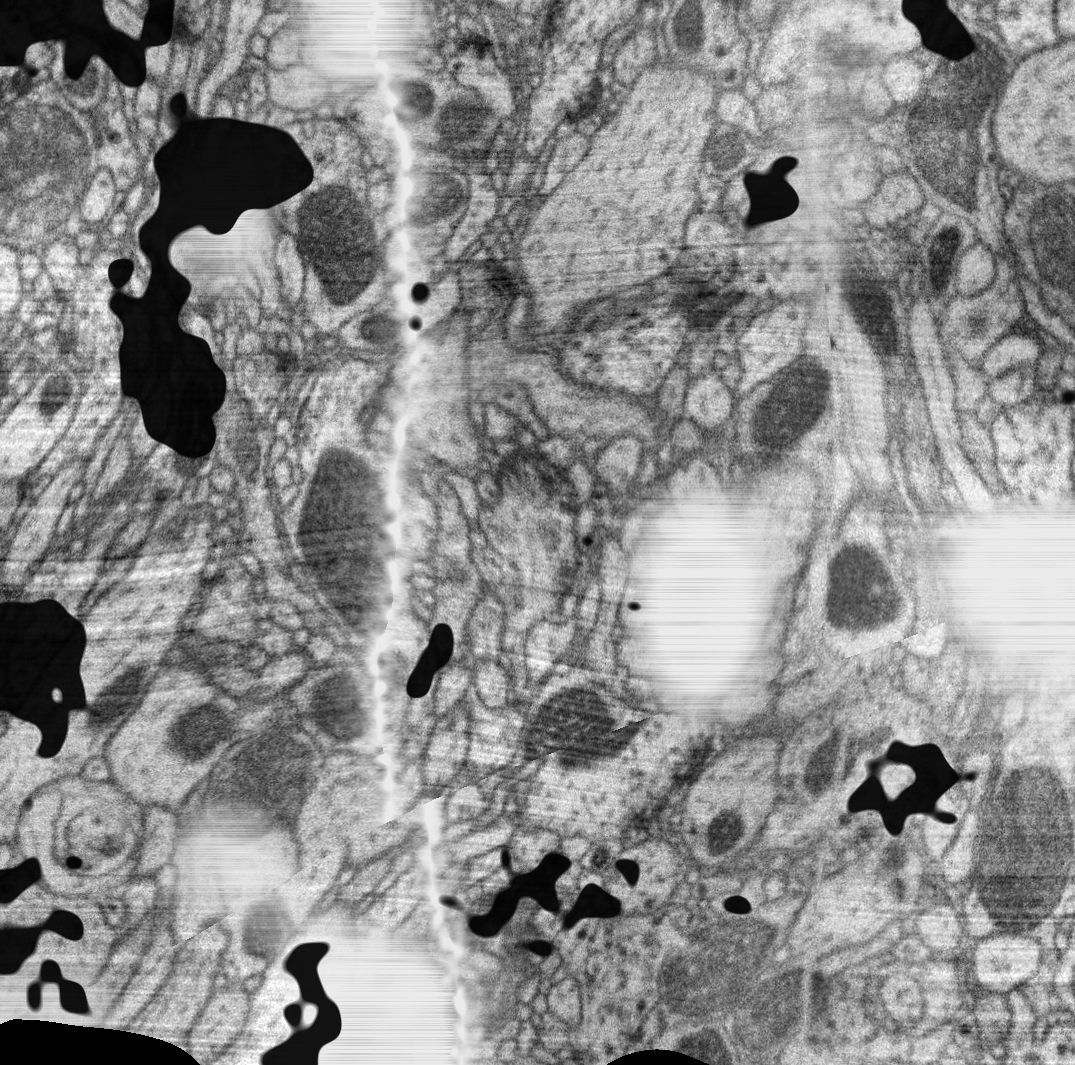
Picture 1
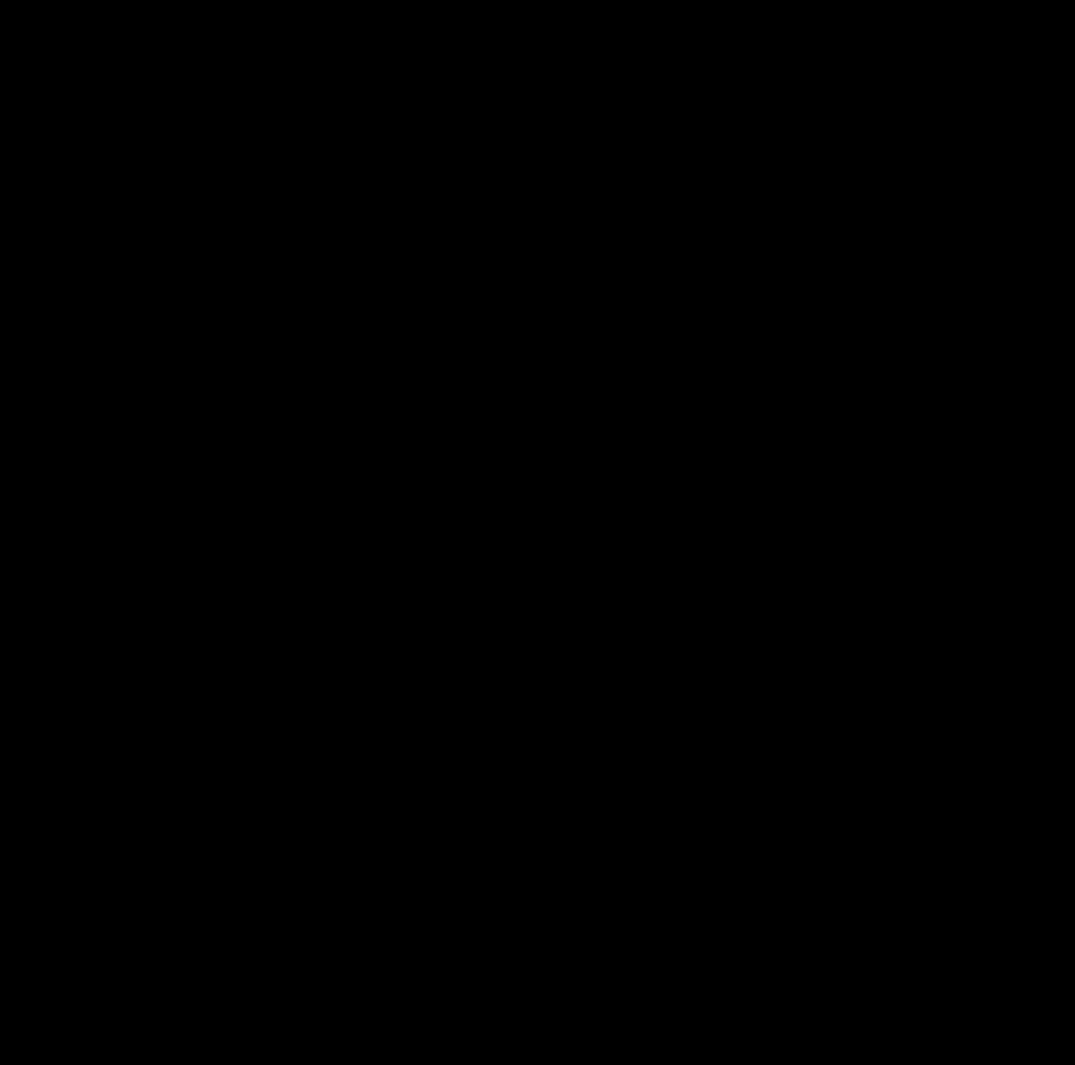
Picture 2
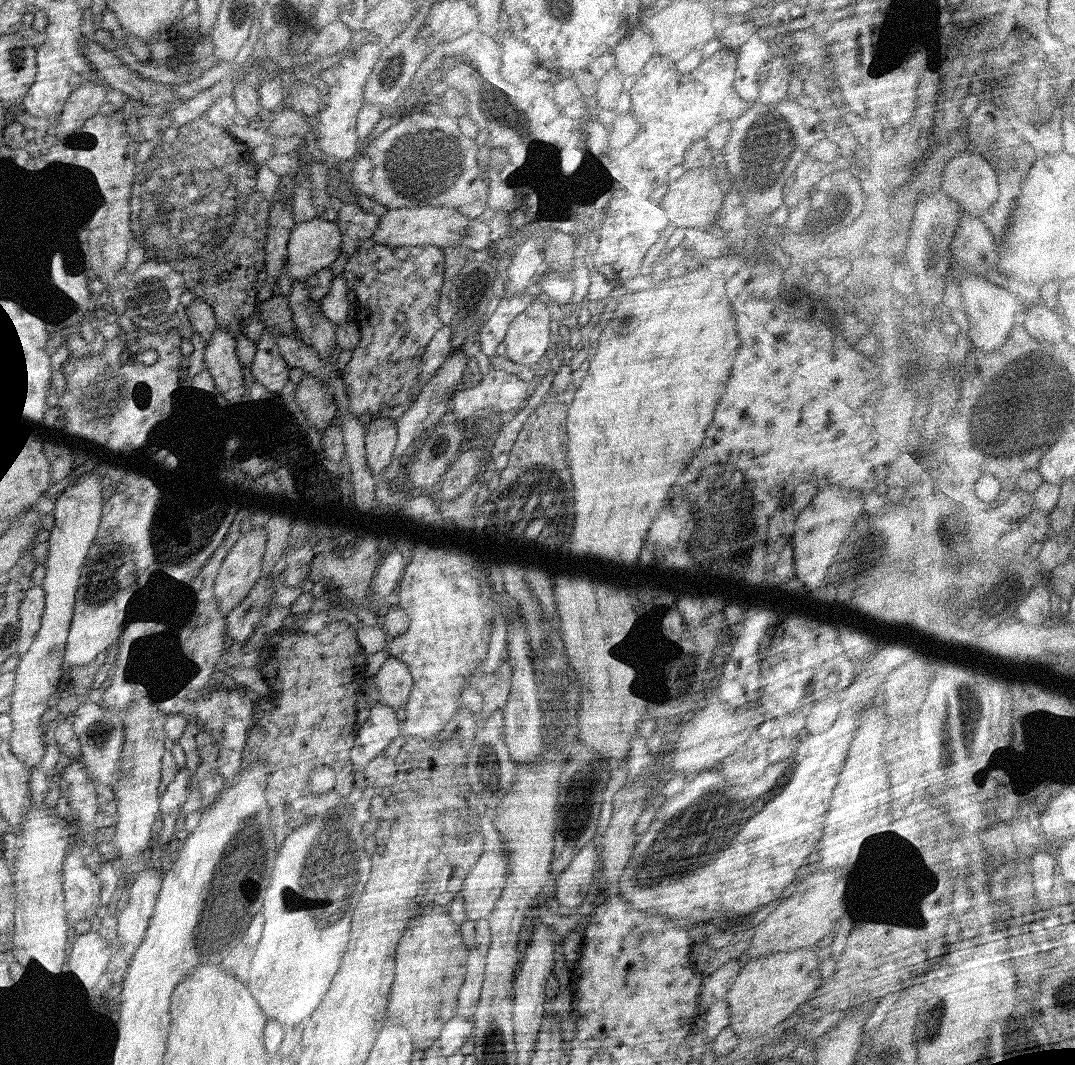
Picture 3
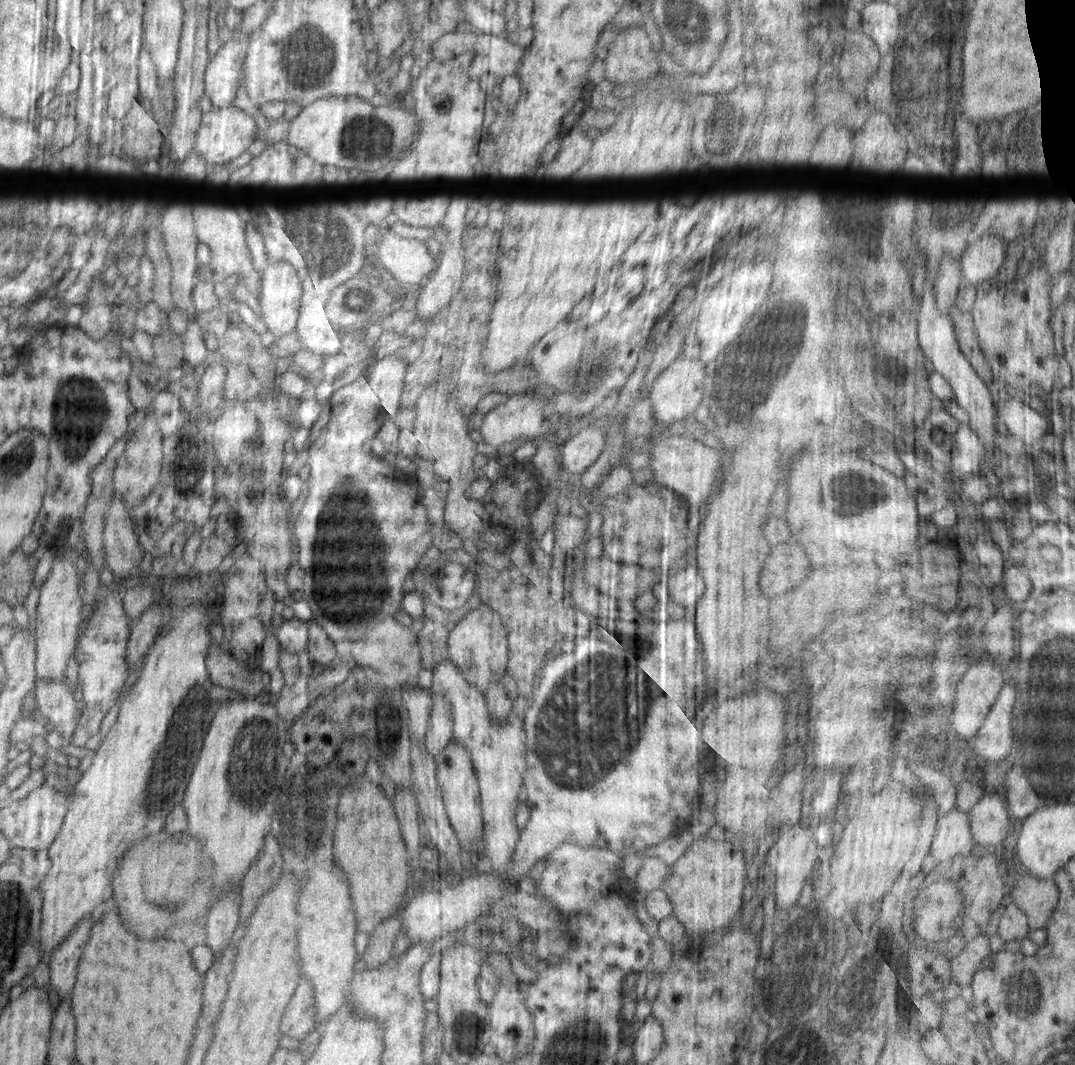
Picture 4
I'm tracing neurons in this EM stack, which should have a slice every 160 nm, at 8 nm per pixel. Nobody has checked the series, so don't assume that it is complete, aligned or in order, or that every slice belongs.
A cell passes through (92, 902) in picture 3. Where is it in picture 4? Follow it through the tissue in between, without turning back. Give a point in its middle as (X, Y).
(5, 711)

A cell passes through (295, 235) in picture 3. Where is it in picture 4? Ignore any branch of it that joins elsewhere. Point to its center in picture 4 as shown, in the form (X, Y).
(225, 135)

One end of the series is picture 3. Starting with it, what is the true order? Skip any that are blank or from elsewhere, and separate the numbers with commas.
3, 4, 1

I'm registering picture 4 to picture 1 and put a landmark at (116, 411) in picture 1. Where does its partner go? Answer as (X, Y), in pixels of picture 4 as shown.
(96, 446)

